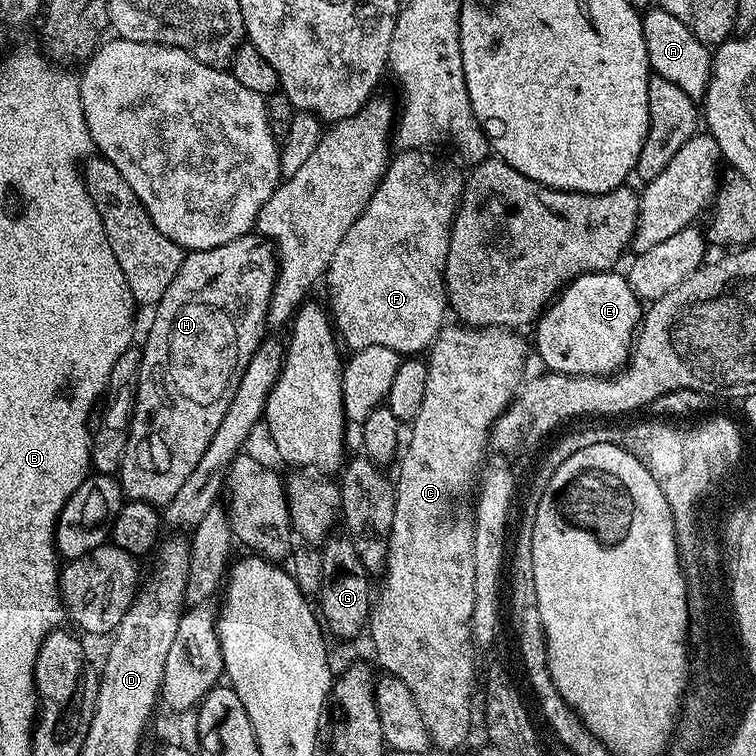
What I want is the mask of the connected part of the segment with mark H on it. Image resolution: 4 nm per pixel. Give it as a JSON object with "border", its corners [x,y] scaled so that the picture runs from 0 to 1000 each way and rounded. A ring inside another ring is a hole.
{"border":[[[343,310],[316,312],[310,320],[299,320],[299,325],[288,325],[283,331],[249,333],[245,337],[235,362],[230,362],[230,373],[225,373],[225,378],[220,378],[220,389],[214,389],[214,394],[204,403],[202,413],[206,414],[201,418],[196,446],[192,447],[190,455],[188,454],[185,499],[180,503],[180,532],[175,542],[175,558],[169,563],[167,595],[159,607],[156,626],[159,643],[164,647],[165,657],[169,661],[187,661],[194,667],[221,669],[230,659],[230,653],[235,653],[235,647],[246,639],[246,632],[251,632],[251,627],[257,627],[257,616],[262,616],[267,601],[272,601],[272,595],[278,590],[278,579],[283,579],[283,569],[288,569],[294,553],[299,553],[299,542],[307,530],[308,516],[317,509],[331,474],[336,474],[337,466],[351,448],[349,434],[356,433],[354,406],[360,398],[366,353],[364,327]]]}

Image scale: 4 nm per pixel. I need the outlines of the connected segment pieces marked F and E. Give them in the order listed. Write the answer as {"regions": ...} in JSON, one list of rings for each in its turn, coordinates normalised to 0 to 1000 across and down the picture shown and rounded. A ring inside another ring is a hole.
{"regions":[[[[530,200],[529,208],[515,216],[513,229],[484,278],[463,299],[458,315],[452,315],[452,325],[447,325],[447,336],[442,336],[442,347],[437,347],[431,366],[437,422],[448,448],[456,456],[460,454],[462,462],[511,458],[530,468],[556,468],[570,462],[573,450],[589,433],[587,411],[591,414],[595,403],[587,384],[587,353],[595,331],[598,295],[608,276],[616,238],[567,201]]],[[[824,358],[787,360],[767,365],[746,380],[745,386],[714,414],[706,430],[709,466],[726,492],[741,492],[746,497],[803,497],[820,491],[831,479],[839,446],[849,422],[849,397],[841,392]]]]}

